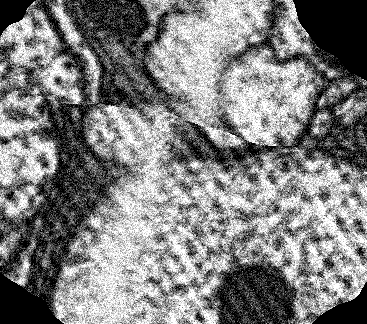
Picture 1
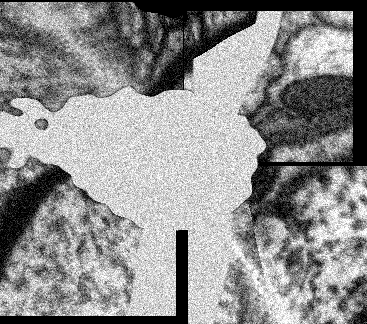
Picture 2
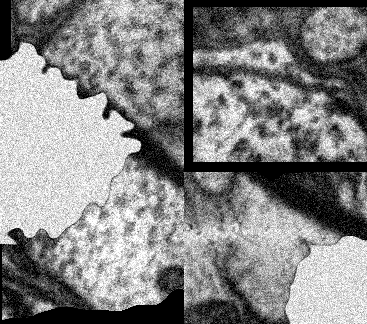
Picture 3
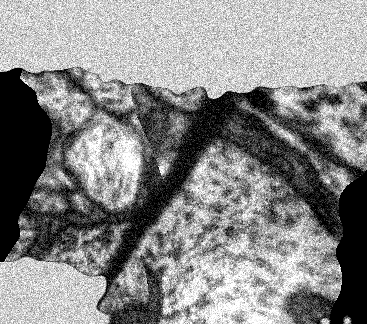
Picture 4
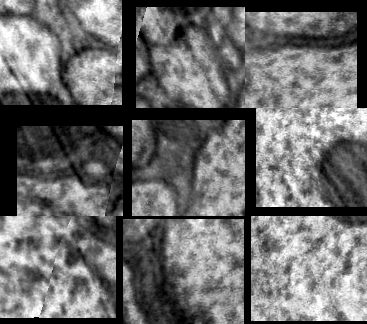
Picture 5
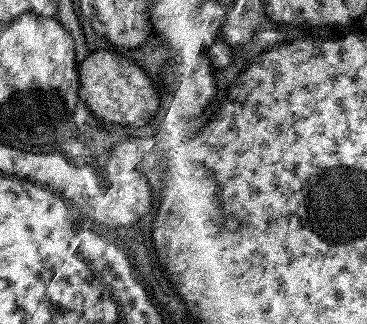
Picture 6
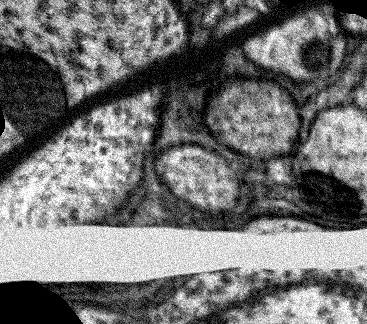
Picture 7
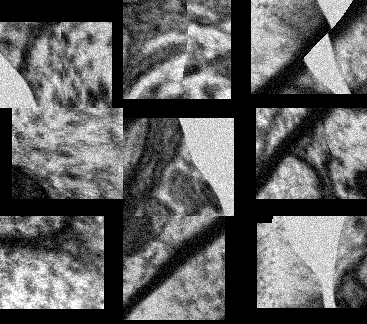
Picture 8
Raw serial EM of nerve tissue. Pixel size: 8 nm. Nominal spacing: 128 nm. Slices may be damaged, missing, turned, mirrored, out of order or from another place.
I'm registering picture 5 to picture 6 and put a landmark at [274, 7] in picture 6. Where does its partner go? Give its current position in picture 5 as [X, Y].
[260, 16]

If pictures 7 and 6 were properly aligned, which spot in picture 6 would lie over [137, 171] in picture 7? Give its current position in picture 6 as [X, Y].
[161, 222]

